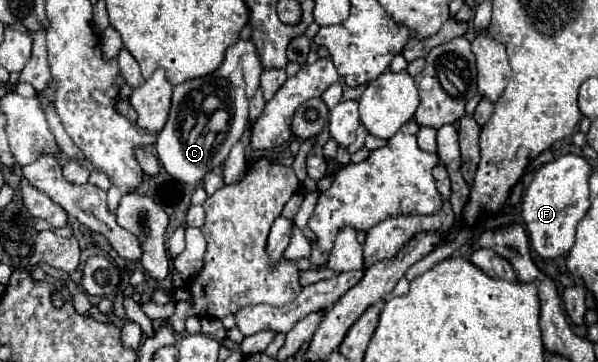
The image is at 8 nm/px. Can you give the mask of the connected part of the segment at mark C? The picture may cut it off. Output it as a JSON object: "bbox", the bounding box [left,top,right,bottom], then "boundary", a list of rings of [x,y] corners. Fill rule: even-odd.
{"bbox":[157,40,263,184],"boundary":[[[239,40],[237,44],[229,46],[225,52],[223,64],[209,76],[187,80],[183,84],[177,84],[173,88],[173,102],[171,112],[165,128],[159,132],[157,140],[157,156],[165,172],[169,172],[173,178],[179,178],[187,184],[201,182],[203,174],[211,172],[215,166],[221,166],[221,162],[227,158],[231,146],[241,138],[241,134],[247,128],[249,122],[249,100],[253,98],[255,90],[259,88],[259,76],[263,72],[263,64],[259,60],[257,48],[253,40]],[[241,68],[241,80],[243,84],[233,84],[229,78],[233,70]],[[207,100],[217,100],[217,110],[213,110]],[[223,110],[229,120],[225,130],[211,130],[209,124],[213,120],[213,112]]]}

